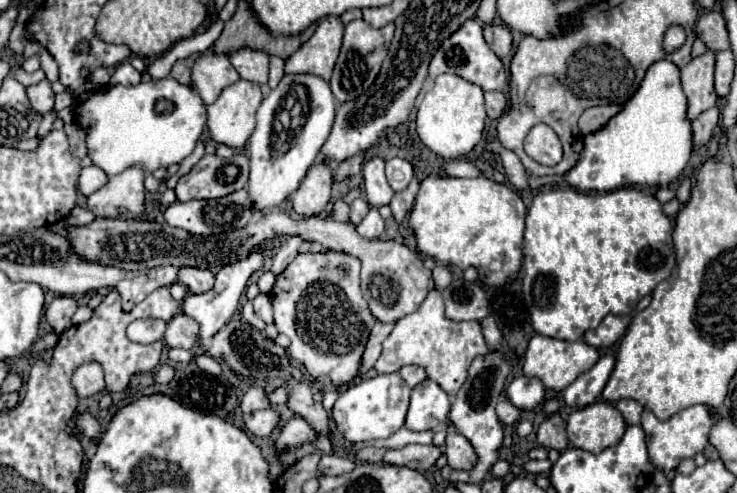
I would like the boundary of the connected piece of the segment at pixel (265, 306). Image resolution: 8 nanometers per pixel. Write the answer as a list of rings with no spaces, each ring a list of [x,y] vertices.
[[[258,295],[254,301],[252,301],[252,307],[256,311],[258,317],[262,317],[266,323],[272,323],[272,309],[270,309],[270,299],[268,295]]]

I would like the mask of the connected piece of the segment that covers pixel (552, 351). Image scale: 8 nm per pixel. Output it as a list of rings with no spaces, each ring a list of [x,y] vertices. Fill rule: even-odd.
[[[534,335],[528,343],[528,351],[526,351],[522,369],[524,369],[526,377],[538,377],[548,389],[562,391],[578,375],[588,371],[598,361],[598,357],[600,357],[600,351],[592,345],[586,345],[582,339],[568,343],[568,341],[560,341],[560,339],[552,339],[552,337],[544,337],[544,335]]]

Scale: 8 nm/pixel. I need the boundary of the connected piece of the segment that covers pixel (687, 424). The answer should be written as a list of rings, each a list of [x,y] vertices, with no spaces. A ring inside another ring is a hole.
[[[692,405],[688,409],[678,411],[676,415],[672,415],[666,421],[660,421],[650,409],[644,409],[642,413],[642,429],[646,433],[646,443],[648,443],[648,459],[650,463],[668,473],[674,467],[678,467],[678,463],[682,459],[694,457],[696,453],[700,453],[706,445],[708,445],[708,431],[712,427],[712,417],[706,405]]]

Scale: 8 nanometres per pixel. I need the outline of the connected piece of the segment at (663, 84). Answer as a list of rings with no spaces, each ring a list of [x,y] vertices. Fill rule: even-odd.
[[[662,59],[654,63],[648,69],[648,75],[644,77],[644,83],[640,85],[640,91],[632,95],[632,99],[624,105],[624,109],[614,115],[600,131],[586,135],[583,141],[583,150],[580,153],[578,163],[564,175],[564,179],[582,191],[596,191],[604,193],[620,189],[620,187],[666,187],[682,179],[682,173],[690,161],[692,155],[692,125],[686,119],[686,95],[680,85],[680,69],[668,61]]]

